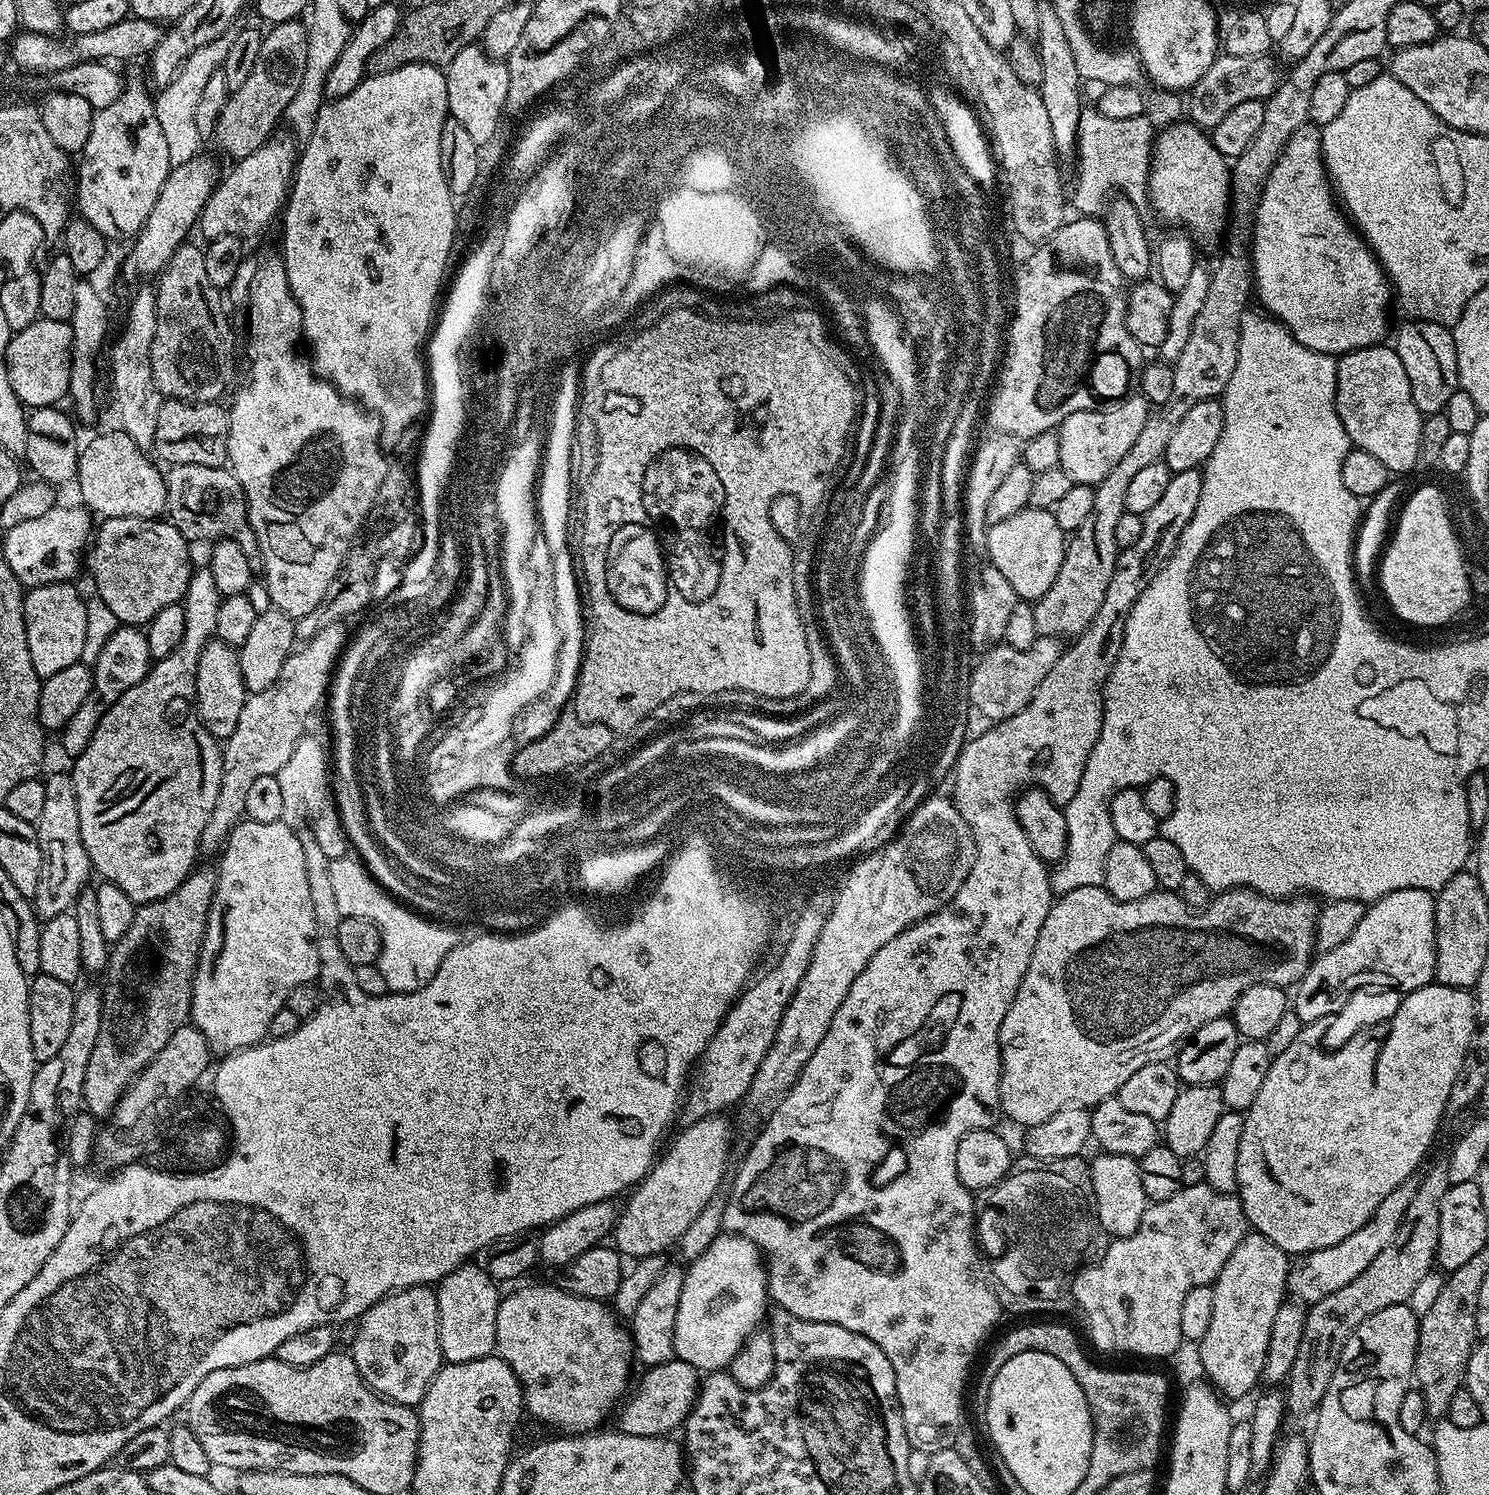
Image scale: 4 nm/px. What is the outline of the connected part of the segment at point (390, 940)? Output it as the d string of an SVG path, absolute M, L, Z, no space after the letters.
M339 868L330 870L330 882L334 889L334 902L338 902L341 917L353 916L374 922L380 935L378 966L389 992L416 992L445 967L444 959L455 953L462 937L455 927L437 922L427 915L405 906L389 894L368 868Z

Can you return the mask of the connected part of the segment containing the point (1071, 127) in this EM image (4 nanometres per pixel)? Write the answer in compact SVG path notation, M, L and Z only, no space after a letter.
M1040 2L1038 8L1038 30L1034 43L1042 58L1042 82L1038 89L1042 106L1050 117L1050 131L1054 133L1054 150L1061 165L1068 166L1076 160L1076 143L1080 137L1080 114L1082 111L1082 81L1078 66L1074 66L1074 53L1070 51L1070 42L1066 42L1066 32L1051 3Z

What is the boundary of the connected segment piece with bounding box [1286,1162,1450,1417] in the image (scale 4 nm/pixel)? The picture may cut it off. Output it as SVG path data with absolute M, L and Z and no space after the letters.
M1440 1162L1428 1173L1423 1173L1418 1194L1414 1194L1410 1206L1406 1206L1406 1214L1398 1234L1390 1238L1382 1254L1349 1282L1342 1290L1322 1298L1322 1302L1311 1305L1306 1314L1306 1322L1302 1326L1302 1343L1298 1346L1298 1358L1294 1358L1294 1366L1286 1381L1286 1412L1289 1417L1311 1417L1319 1408L1326 1390L1330 1386L1330 1378L1334 1378L1334 1370L1340 1361L1340 1352L1346 1346L1350 1334L1370 1314L1378 1310L1386 1310L1386 1306L1407 1304L1410 1294L1418 1287L1418 1282L1433 1271L1436 1251L1442 1247L1440 1238L1440 1201L1448 1193L1448 1165Z

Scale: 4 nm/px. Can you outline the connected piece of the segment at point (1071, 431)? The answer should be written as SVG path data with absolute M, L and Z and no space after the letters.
M1129 394L1106 408L1070 414L1070 418L1061 422L1058 429L1060 468L1070 474L1073 484L1100 484L1102 478L1106 478L1106 474L1110 474L1110 470L1122 462L1130 446L1134 446L1149 415L1150 405L1140 394Z

